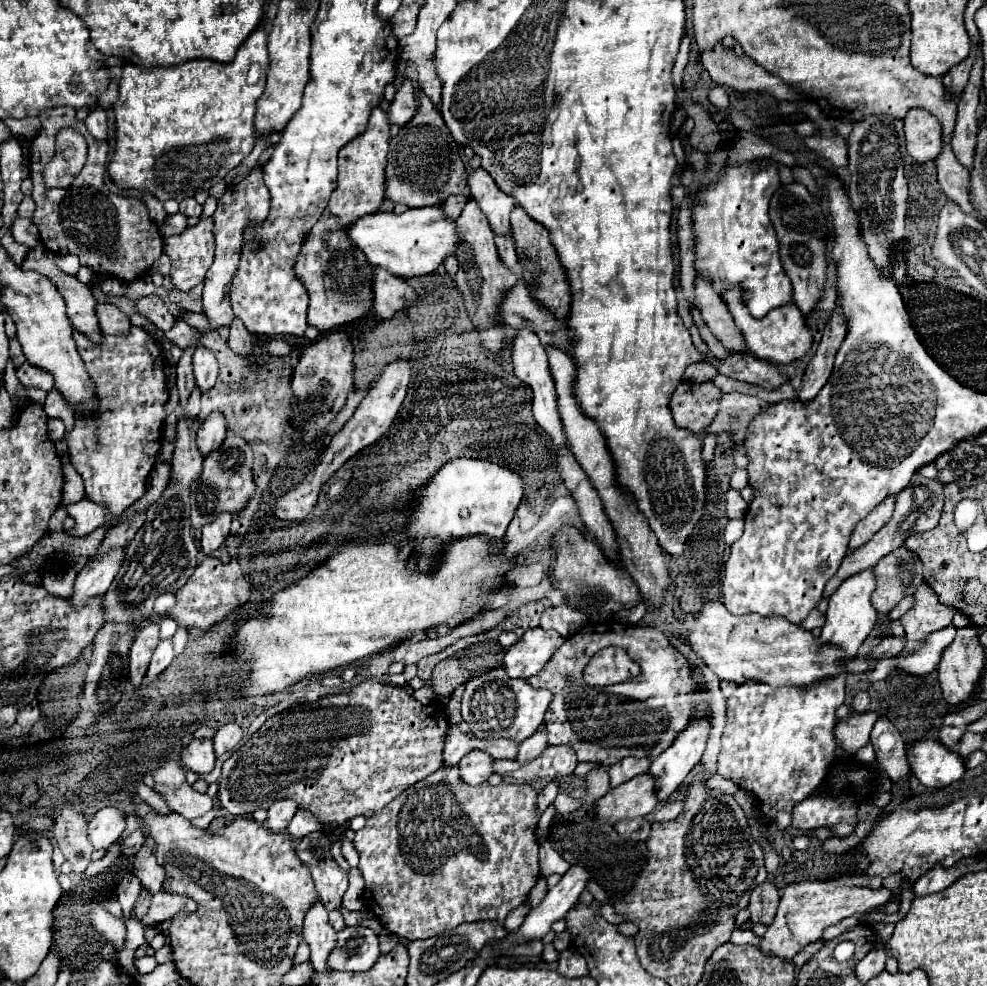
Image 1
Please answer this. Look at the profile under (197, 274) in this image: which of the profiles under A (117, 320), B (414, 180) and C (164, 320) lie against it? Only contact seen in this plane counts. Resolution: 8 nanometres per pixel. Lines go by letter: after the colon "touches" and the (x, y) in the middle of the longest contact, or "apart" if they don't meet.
A: apart
B: apart
C: apart

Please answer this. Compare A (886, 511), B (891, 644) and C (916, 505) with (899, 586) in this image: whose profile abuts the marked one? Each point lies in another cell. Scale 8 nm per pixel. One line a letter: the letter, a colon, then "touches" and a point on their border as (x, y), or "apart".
A: apart
B: apart
C: touches (888, 553)

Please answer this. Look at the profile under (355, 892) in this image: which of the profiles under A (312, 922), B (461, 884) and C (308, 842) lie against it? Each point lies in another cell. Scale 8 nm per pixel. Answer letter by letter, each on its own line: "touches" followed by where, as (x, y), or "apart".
A: apart
B: touches (364, 888)
C: touches (346, 889)

